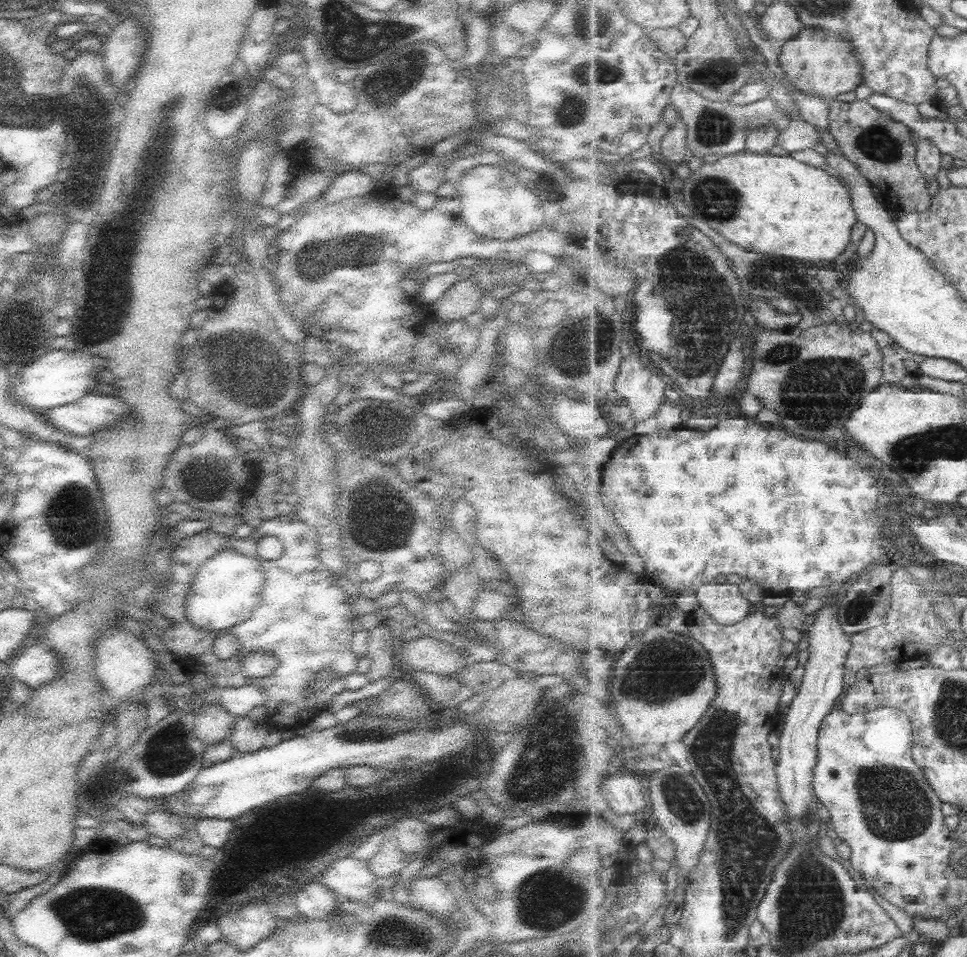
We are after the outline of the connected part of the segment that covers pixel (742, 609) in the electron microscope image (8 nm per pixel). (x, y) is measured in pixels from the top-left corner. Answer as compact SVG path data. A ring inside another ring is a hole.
M708 583L696 591L701 608L705 608L718 624L730 626L748 618L757 605L742 592L741 585Z

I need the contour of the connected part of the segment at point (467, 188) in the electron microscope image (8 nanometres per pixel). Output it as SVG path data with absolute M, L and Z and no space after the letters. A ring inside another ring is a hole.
M503 165L471 168L460 180L457 194L462 201L461 213L465 223L481 238L513 239L538 230L543 223L543 206L539 196Z

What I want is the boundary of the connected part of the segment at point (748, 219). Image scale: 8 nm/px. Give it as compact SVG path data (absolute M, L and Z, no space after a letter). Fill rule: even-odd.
M743 150L713 163L704 163L701 169L693 171L693 175L684 181L682 193L686 206L694 212L694 216L705 220L730 242L752 252L784 255L813 264L834 264L836 258L848 250L854 226L859 222L851 190L842 184L842 180L828 174L826 169L806 164L806 161L798 160L791 154L774 156Z

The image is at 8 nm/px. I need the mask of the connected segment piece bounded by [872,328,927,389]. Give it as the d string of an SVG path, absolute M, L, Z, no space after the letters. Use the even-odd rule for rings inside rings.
M874 328L872 335L878 340L885 353L883 368L886 382L884 384L898 384L898 386L906 386L906 389L916 386L918 378L923 375L921 368L927 357L900 347L900 344L896 343L890 334L878 328Z

